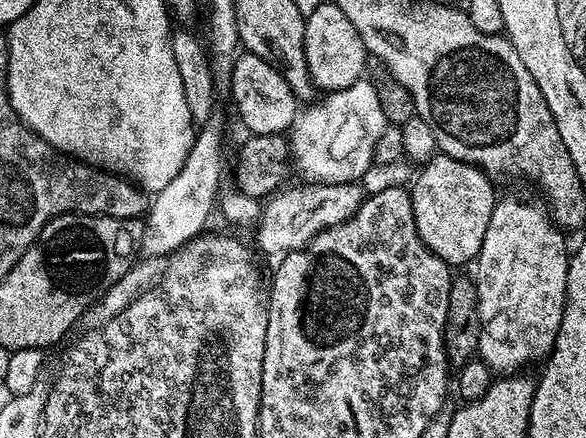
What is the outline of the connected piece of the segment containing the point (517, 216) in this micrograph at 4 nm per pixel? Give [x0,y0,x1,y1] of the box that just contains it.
[473,196,569,374]

